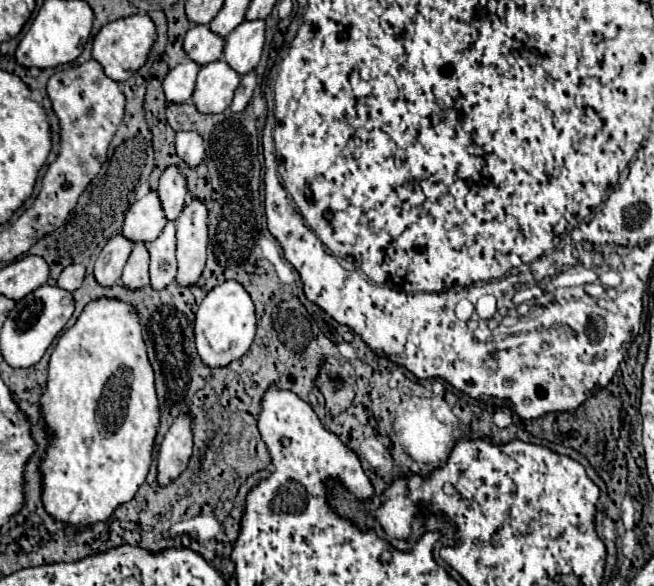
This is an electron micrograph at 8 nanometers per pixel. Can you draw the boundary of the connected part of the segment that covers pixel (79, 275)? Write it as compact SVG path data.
M74 264L74 266L66 266L66 270L62 270L62 274L58 276L58 286L68 290L68 292L74 292L82 286L82 280L84 280L84 272L86 268L82 264Z

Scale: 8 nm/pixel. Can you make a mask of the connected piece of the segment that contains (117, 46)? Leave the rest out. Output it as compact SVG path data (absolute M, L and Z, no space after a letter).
M132 14L102 26L102 30L94 38L92 58L102 64L104 74L108 74L116 82L124 82L144 66L154 42L156 42L156 26L152 18L148 14Z

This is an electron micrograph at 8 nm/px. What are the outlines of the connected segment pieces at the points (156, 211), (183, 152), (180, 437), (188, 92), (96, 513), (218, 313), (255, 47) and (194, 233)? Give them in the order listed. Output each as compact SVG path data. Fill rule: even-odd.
M150 190L144 198L136 200L124 220L122 234L132 242L152 242L164 230L168 218L162 214L158 192Z
M180 130L176 134L176 152L186 160L188 166L196 168L204 160L204 142L202 136L194 130Z
M184 412L164 436L158 452L158 482L164 486L184 472L192 456L192 414Z
M186 60L172 68L164 78L164 94L168 102L190 102L194 94L194 82L200 66L194 60Z
M98 298L84 306L76 324L60 336L50 356L48 384L40 406L42 418L54 434L54 442L40 464L44 472L42 502L48 514L78 530L110 518L120 504L134 498L146 480L160 422L154 370L146 354L142 326L134 306L118 298Z
M222 282L214 286L196 312L196 348L206 366L228 366L232 360L242 358L256 336L256 312L250 294L240 282Z
M244 20L228 38L224 46L224 60L238 72L246 74L254 70L260 62L264 48L266 22L264 20Z
M188 198L182 214L176 218L178 238L178 274L176 280L182 286L192 286L202 276L208 248L208 208L198 198Z

